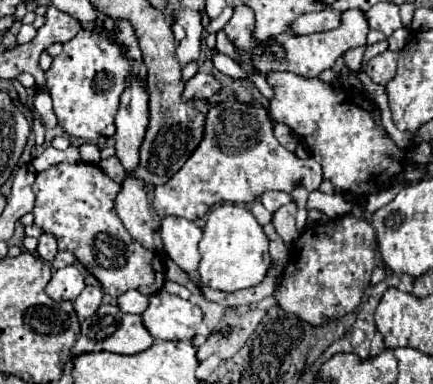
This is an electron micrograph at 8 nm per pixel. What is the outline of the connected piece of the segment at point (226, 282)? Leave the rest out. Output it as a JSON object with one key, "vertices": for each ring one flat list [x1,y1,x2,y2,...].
{"vertices":[[223,203,209,213,199,251,201,263,197,271,199,279,203,279,203,285,229,293,259,285,271,265,269,239,263,233,263,227,255,221,253,213,247,207,233,203]]}

